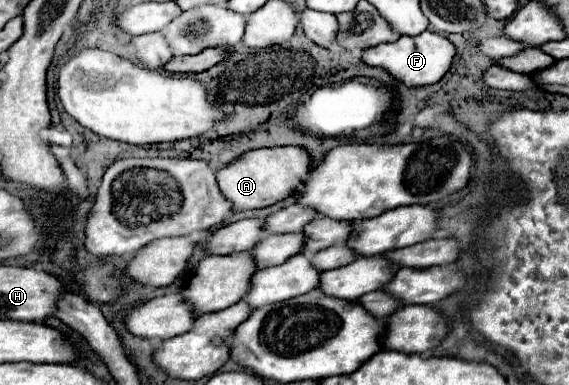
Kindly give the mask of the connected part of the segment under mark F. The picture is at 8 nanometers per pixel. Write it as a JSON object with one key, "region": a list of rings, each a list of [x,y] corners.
{"region":[[[424,31],[416,37],[402,35],[394,43],[382,43],[382,45],[376,45],[372,49],[364,49],[362,61],[370,67],[386,69],[394,79],[398,79],[406,87],[422,87],[422,85],[438,83],[446,75],[446,71],[450,69],[454,55],[456,55],[456,49],[446,37],[442,37],[438,33]]]}

